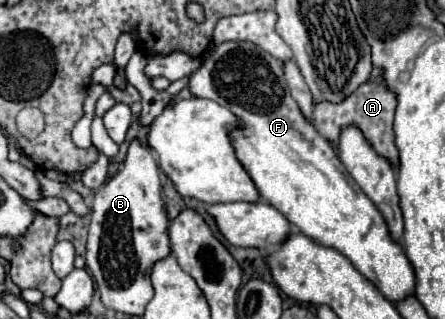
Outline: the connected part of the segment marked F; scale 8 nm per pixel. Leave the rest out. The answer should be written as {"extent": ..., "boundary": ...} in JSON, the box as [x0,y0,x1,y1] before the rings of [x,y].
{"extent":[187,42,415,302],"boundary":[[[223,42],[215,48],[213,56],[209,56],[201,64],[201,68],[189,76],[187,88],[195,98],[209,98],[229,108],[237,116],[237,128],[231,130],[231,144],[235,148],[237,160],[251,176],[259,190],[259,196],[267,204],[277,208],[293,226],[297,226],[305,236],[309,236],[317,244],[331,246],[339,250],[343,256],[347,256],[353,262],[353,266],[367,280],[371,280],[387,300],[399,302],[405,296],[413,294],[415,274],[413,266],[405,256],[405,250],[401,248],[401,244],[391,240],[389,228],[381,212],[361,192],[361,188],[357,188],[357,182],[349,176],[349,172],[345,172],[345,166],[341,164],[341,160],[337,160],[335,148],[301,114],[283,78],[281,60],[273,58],[269,52],[251,42]]]}

